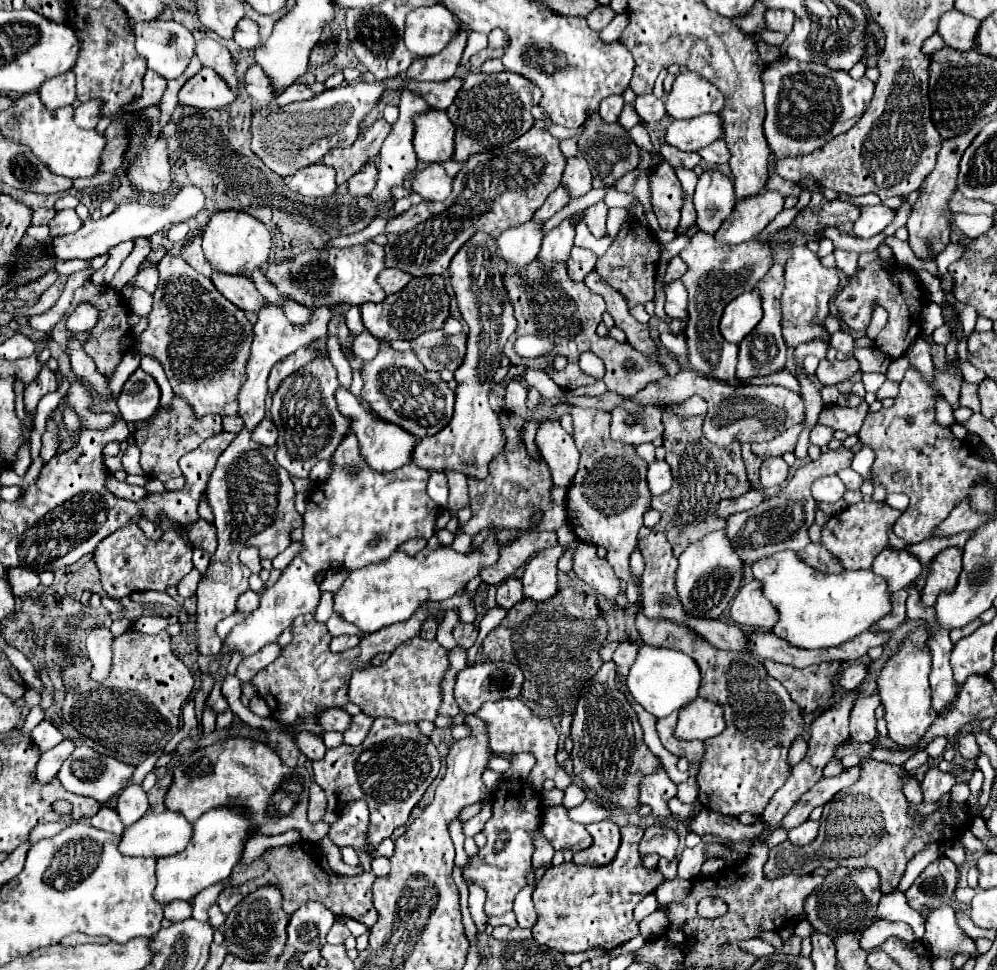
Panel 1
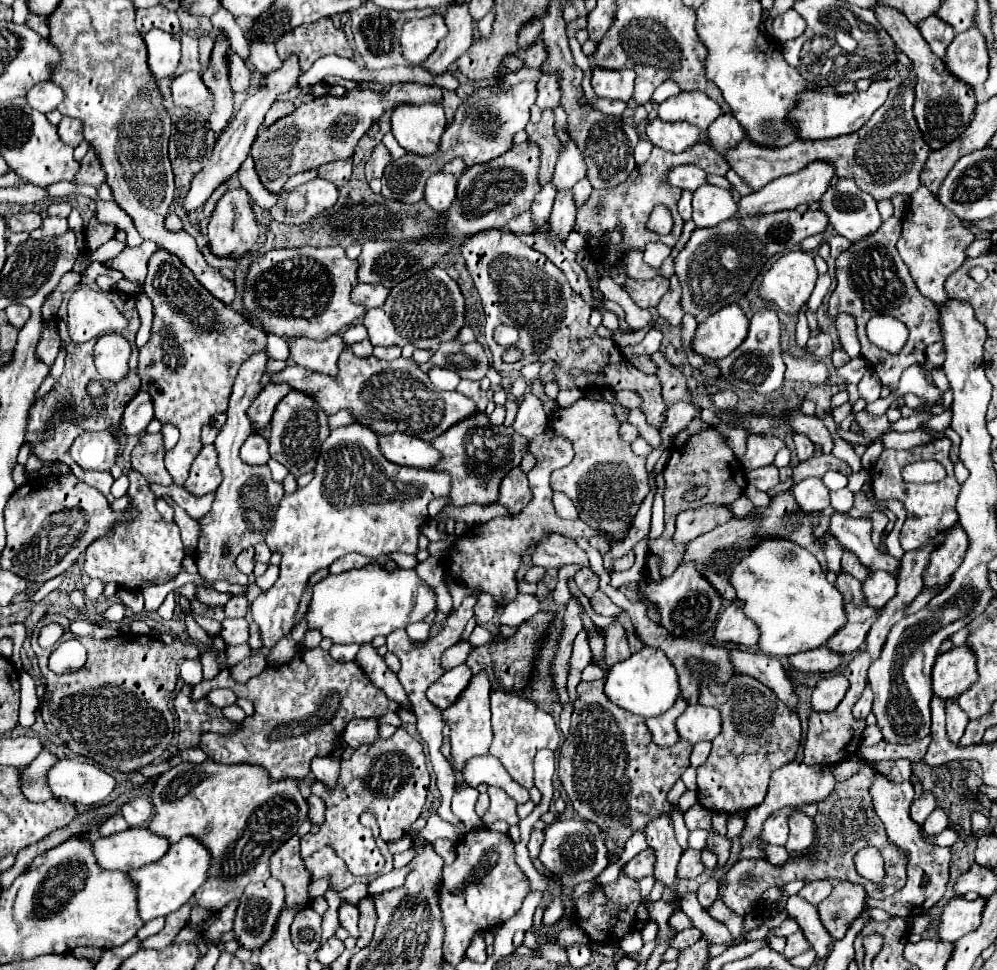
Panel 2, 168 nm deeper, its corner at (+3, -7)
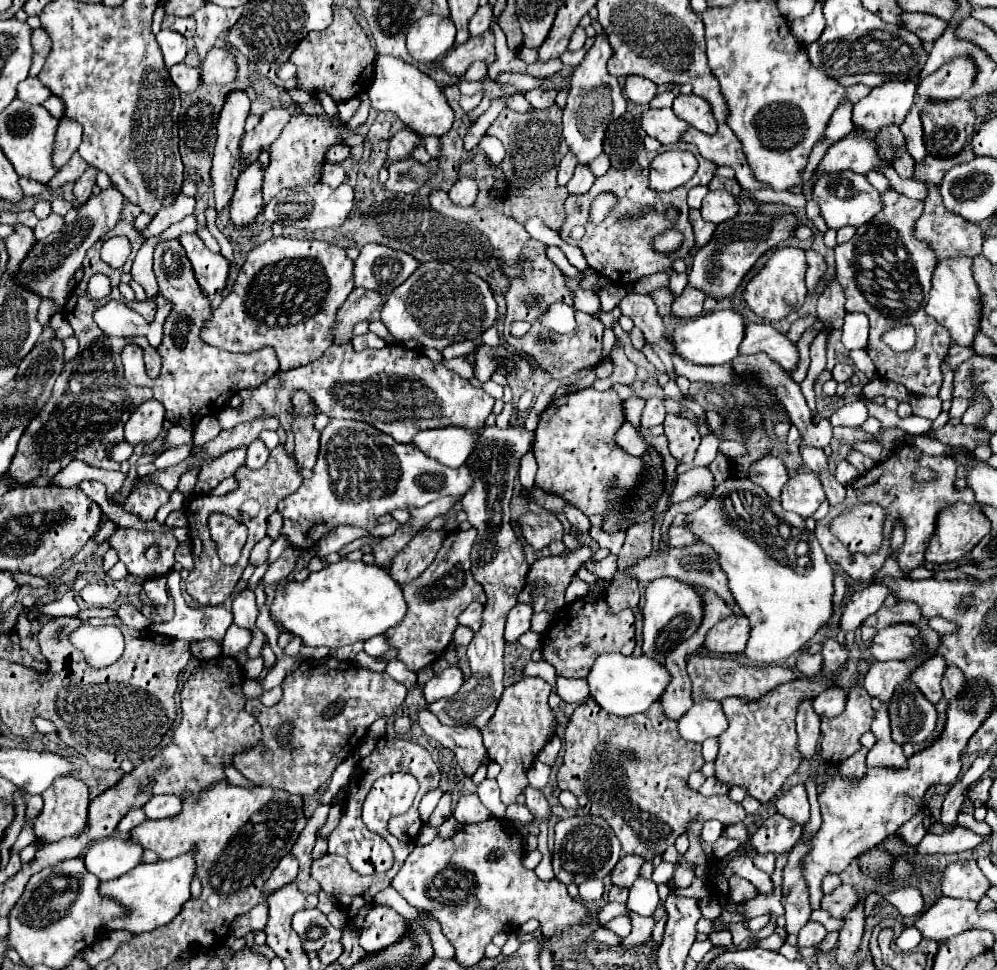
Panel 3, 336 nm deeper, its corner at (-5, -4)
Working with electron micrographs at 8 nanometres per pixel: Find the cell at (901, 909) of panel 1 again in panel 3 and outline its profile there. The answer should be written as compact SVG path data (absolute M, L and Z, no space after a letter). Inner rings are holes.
M905 926L903 930L905 930L905 932L901 932L901 934L897 936L895 944L897 944L897 948L899 948L899 950L909 952L909 950L913 950L913 948L921 942L921 934L917 932L917 928L915 928L915 926Z

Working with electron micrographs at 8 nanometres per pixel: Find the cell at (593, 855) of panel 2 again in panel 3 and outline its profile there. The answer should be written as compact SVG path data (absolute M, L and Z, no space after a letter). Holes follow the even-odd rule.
M573 816L559 820L555 826L555 852L553 852L552 867L555 878L565 885L575 882L579 884L585 876L593 878L601 872L603 878L615 868L621 854L619 840L611 826L597 816Z

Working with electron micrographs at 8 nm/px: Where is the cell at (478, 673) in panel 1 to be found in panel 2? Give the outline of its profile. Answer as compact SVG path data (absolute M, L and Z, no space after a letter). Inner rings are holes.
M467 665L453 667L437 683L433 683L433 687L429 687L427 699L439 709L449 709L457 701L457 697L465 691L471 677L473 673Z

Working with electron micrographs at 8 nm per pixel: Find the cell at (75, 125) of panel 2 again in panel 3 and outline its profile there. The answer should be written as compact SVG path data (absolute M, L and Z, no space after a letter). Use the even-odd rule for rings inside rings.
M59 120L59 128L57 128L57 136L55 136L55 148L53 148L53 166L59 170L63 168L69 158L73 156L73 152L79 148L81 144L81 124L77 124L75 120Z

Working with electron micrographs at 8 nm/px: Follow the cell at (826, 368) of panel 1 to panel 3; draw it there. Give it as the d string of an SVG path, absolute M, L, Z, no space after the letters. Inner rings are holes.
M747 324L739 354L751 356L751 354L761 354L761 352L767 354L779 366L783 366L787 372L793 372L799 364L797 346L789 342L785 334L777 332L769 324Z

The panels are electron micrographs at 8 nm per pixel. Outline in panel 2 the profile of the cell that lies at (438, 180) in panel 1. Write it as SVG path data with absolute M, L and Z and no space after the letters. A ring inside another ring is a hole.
M447 173L431 175L425 185L425 203L439 213L445 211L449 207L449 203L453 201L455 187L457 187L455 175L447 175Z

